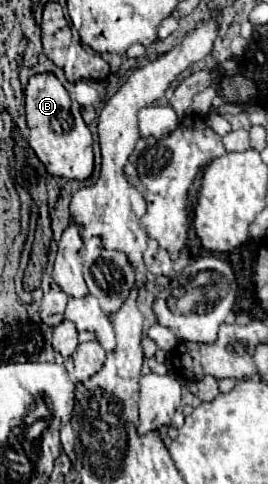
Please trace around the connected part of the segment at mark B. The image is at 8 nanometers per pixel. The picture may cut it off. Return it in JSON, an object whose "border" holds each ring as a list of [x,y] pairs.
{"border":[[[40,73],[30,77],[26,87],[26,121],[30,127],[28,143],[50,175],[78,181],[86,181],[92,175],[92,133],[84,119],[74,113],[70,95],[54,73]]]}

